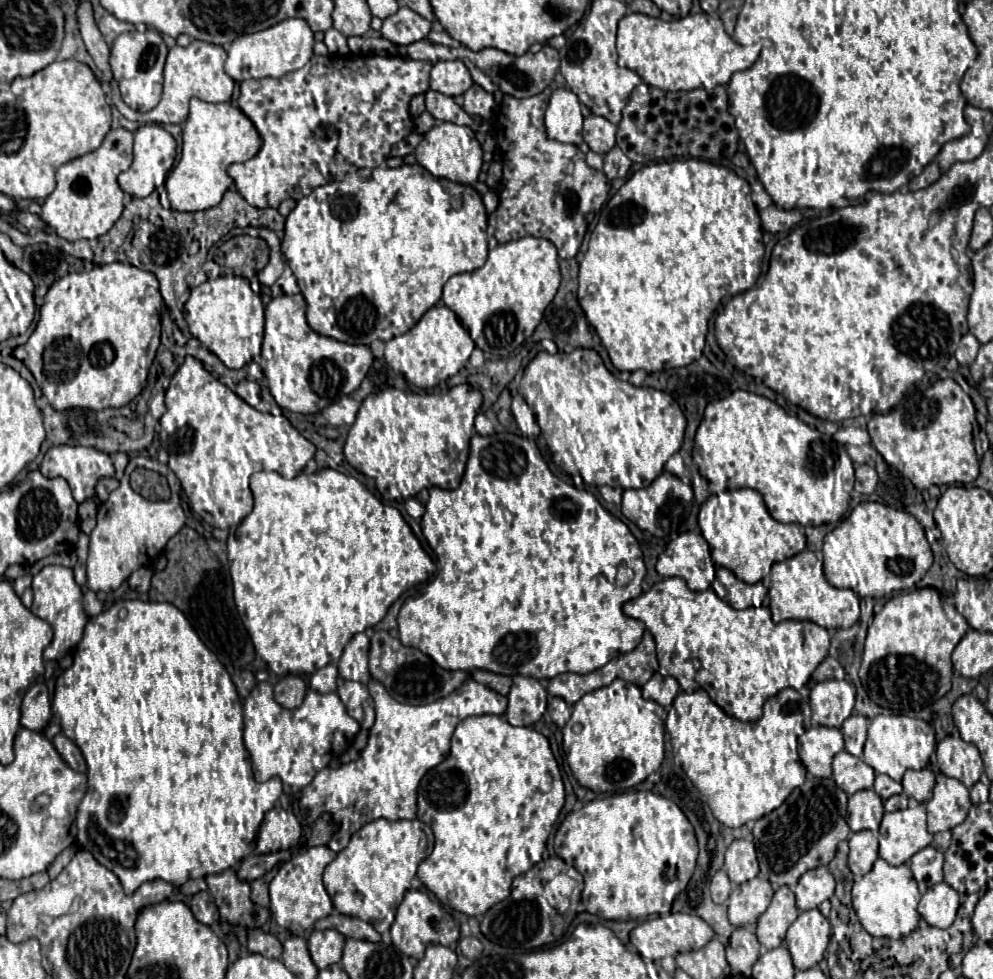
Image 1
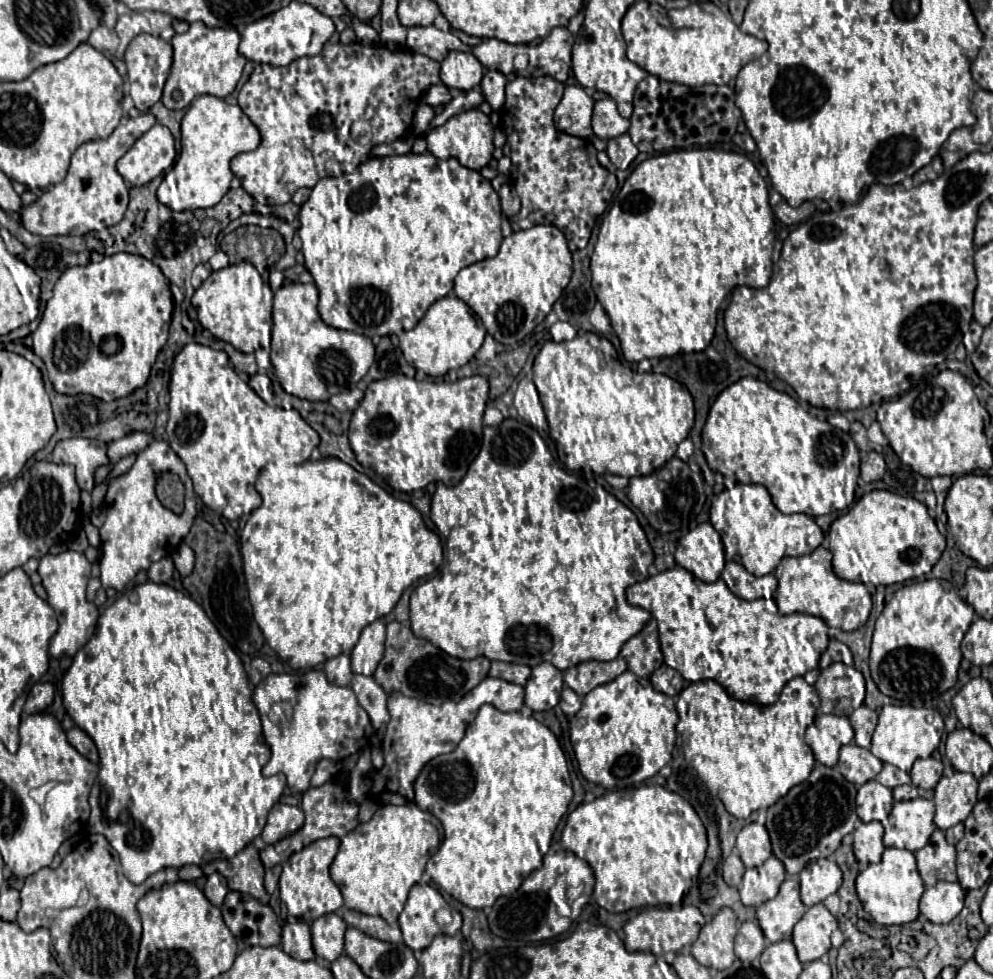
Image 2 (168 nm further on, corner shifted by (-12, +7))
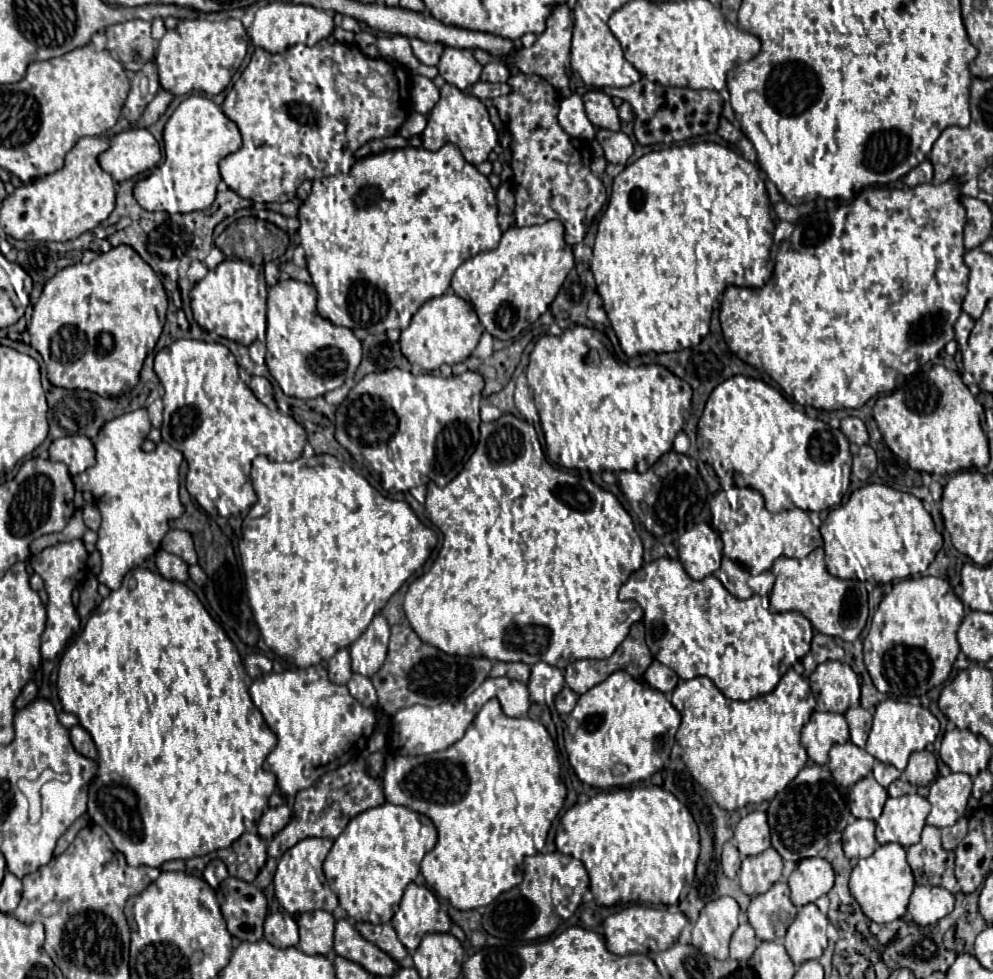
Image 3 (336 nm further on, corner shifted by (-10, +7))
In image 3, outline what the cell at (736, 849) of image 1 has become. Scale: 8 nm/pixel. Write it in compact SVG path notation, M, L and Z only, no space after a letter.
M752 811L734 829L734 843L742 857L758 855L770 847L770 829L764 811Z

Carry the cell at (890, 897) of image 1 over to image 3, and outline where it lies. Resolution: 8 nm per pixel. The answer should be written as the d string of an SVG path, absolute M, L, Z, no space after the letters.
M900 843L880 845L870 857L858 859L850 875L850 893L860 903L862 911L874 923L890 923L906 913L908 899L914 889L912 869L906 861L906 851Z

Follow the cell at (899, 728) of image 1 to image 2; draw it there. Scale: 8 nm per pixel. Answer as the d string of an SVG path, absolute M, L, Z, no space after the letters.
M884 705L878 717L878 727L872 735L870 751L882 761L896 765L902 771L910 771L914 761L920 757L930 757L940 745L944 733L944 721L937 709L914 707L912 705Z

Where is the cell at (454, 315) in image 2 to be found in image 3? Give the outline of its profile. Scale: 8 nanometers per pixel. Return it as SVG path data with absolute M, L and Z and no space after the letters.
M444 293L442 297L434 297L426 301L414 315L406 329L400 335L400 347L404 357L412 365L420 365L426 371L434 371L440 365L454 365L470 357L474 347L478 345L480 335L484 333L482 323L478 321L476 311L454 293Z

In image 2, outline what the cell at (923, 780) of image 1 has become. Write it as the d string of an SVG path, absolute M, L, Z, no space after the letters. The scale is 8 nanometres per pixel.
M928 757L928 759L916 759L912 771L912 785L920 787L920 789L934 789L936 783L942 777L942 761Z

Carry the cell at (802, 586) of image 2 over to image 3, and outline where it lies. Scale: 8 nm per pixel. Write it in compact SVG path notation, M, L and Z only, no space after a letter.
M818 547L804 559L778 557L772 565L772 573L776 575L776 583L770 593L772 611L800 611L812 623L812 627L824 635L840 637L842 641L858 639L868 619L864 583L844 581L830 575L824 565L824 549Z

